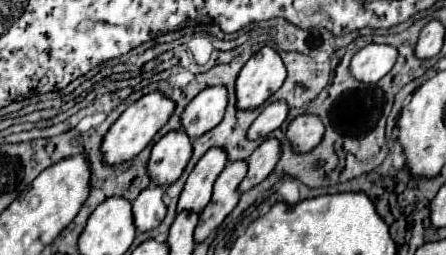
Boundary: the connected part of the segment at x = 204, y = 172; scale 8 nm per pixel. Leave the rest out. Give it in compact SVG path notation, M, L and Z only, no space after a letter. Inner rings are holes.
M211 148L211 152L205 152L205 156L197 162L193 172L189 174L185 188L179 196L177 212L189 210L189 212L203 212L203 208L211 200L213 184L221 170L227 164L227 156L219 152L219 148Z

